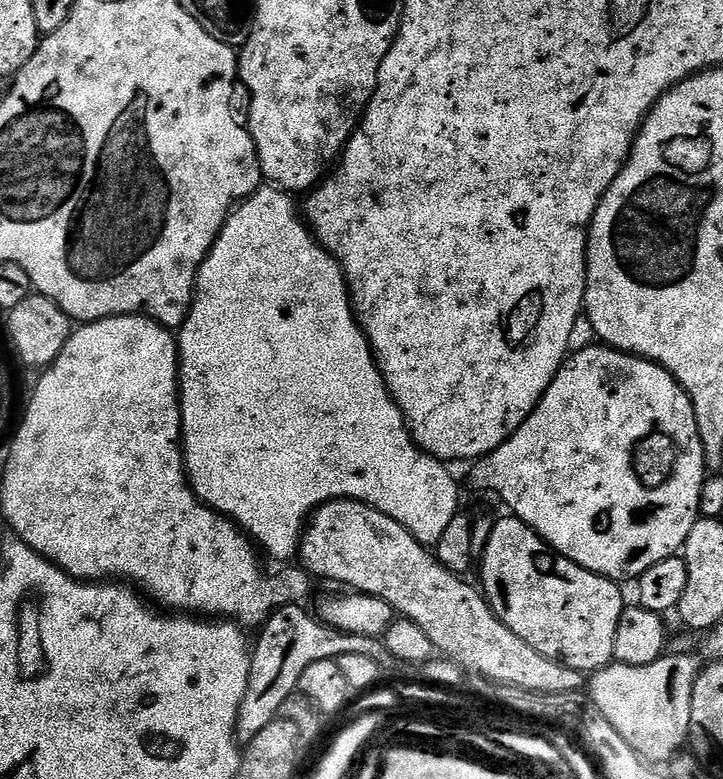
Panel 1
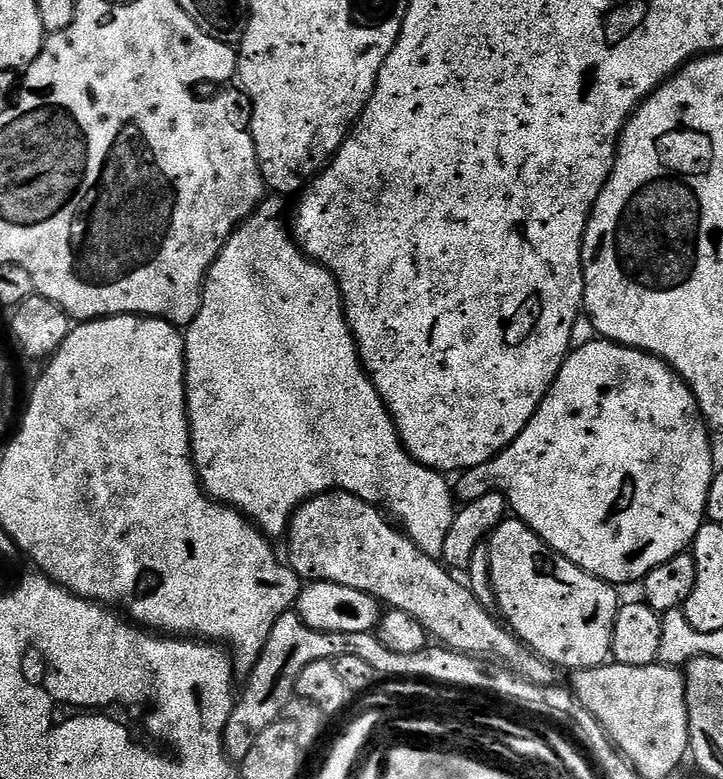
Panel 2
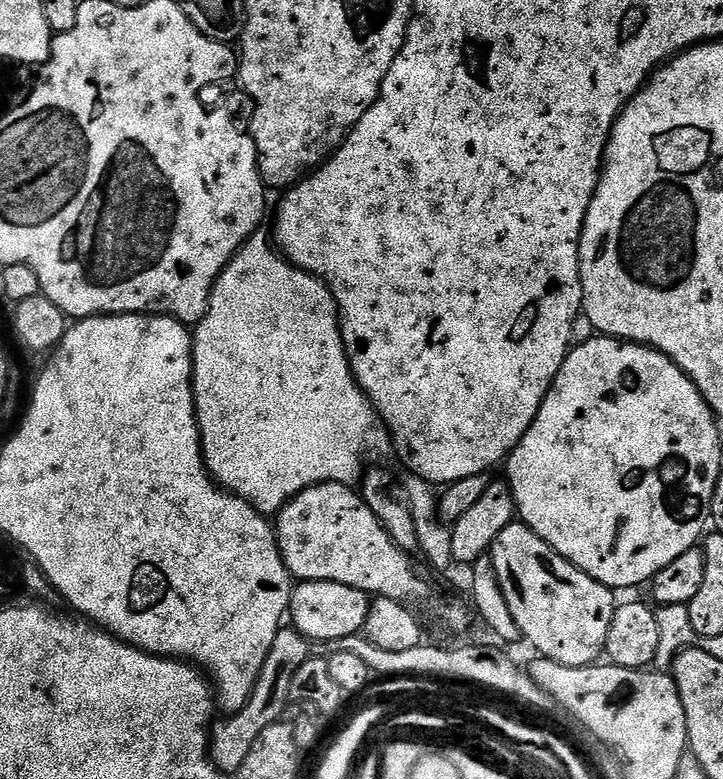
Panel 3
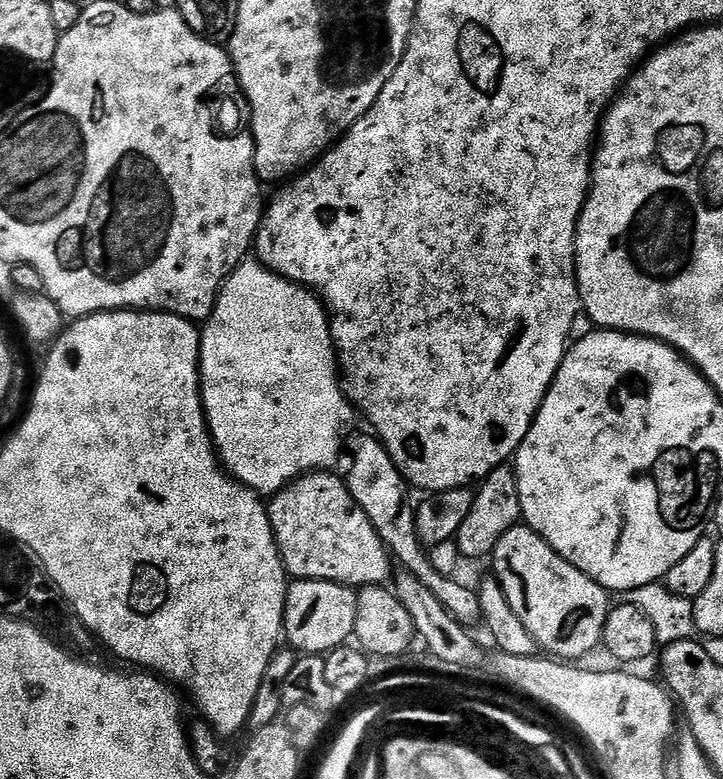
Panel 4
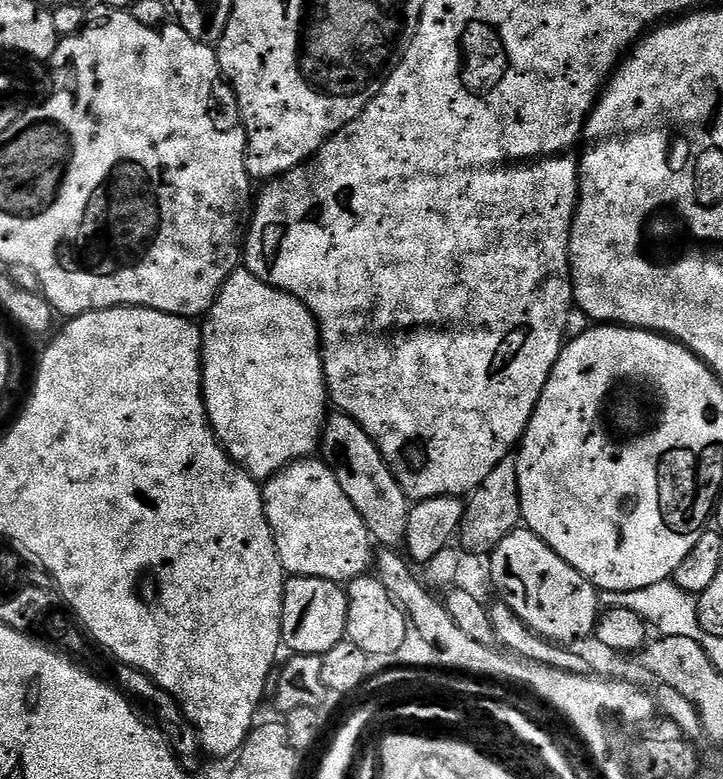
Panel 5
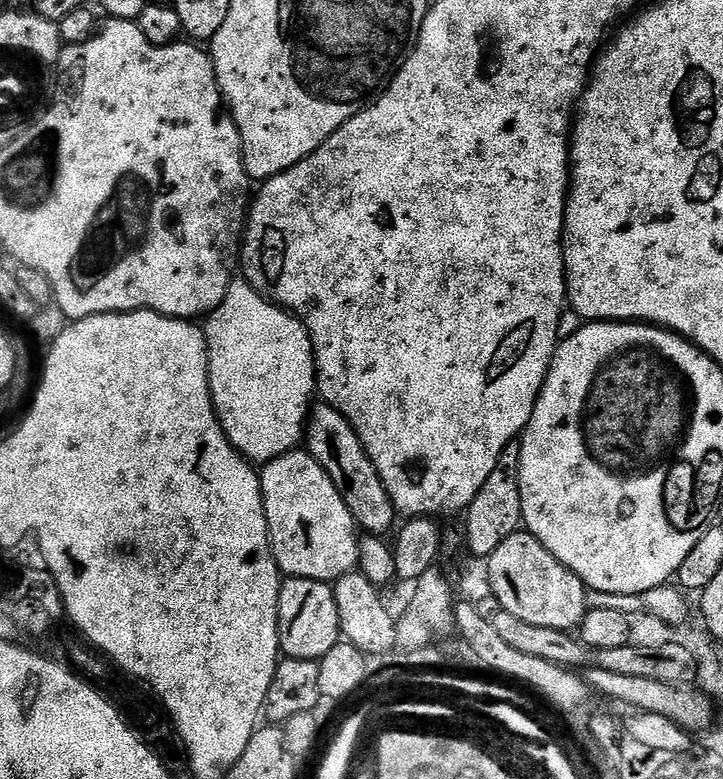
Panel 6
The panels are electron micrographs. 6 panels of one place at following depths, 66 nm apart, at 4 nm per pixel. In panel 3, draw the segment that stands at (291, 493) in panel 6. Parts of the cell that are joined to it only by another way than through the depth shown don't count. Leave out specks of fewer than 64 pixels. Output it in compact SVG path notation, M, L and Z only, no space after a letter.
M315 484L302 490L281 512L276 513L274 531L276 545L280 547L288 572L297 581L338 582L342 586L367 592L372 598L385 596L401 602L424 600L432 592L431 586L416 573L412 565L413 557L403 552L390 538L390 534L386 534L370 506L366 506L363 495L355 487L347 484Z

